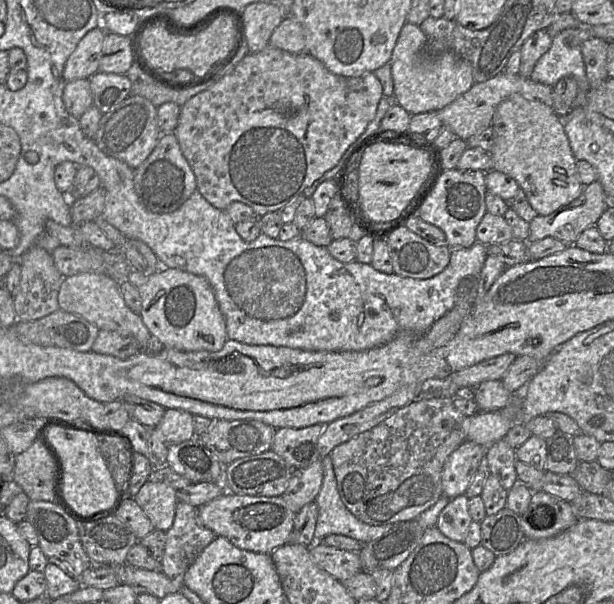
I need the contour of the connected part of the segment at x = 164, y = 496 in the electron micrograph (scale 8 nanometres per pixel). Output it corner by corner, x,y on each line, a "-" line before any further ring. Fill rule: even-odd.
147,480
133,497
151,521
154,529
166,532
173,524
177,491
172,487

